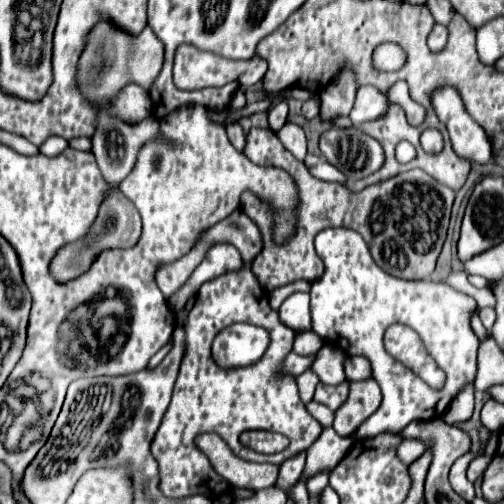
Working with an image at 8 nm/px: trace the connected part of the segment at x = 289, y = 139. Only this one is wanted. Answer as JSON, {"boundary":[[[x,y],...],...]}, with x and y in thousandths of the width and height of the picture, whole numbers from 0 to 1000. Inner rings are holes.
{"boundary":[[[571,242],[556,262],[552,262],[556,282],[583,306],[587,317],[603,317],[607,310],[607,270],[595,250]]]}

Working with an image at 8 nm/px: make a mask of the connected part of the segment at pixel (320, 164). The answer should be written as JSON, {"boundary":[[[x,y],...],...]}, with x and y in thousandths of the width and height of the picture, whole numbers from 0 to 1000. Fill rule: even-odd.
{"boundary":[[[611,306],[607,317],[603,317],[611,341],[623,349],[623,353],[635,353],[635,357],[647,357],[647,361],[671,361],[671,365],[683,365],[687,361],[687,349],[663,333],[659,325],[651,325],[639,310],[623,310],[623,306]]]}

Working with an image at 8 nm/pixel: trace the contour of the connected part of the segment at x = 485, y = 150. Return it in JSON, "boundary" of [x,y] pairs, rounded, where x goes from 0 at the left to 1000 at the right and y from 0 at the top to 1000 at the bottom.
{"boundary":[[[865,175],[857,183],[857,210],[869,238],[889,254],[897,290],[909,310],[956,325],[964,325],[976,313],[976,294],[964,262],[925,222],[905,175]]]}

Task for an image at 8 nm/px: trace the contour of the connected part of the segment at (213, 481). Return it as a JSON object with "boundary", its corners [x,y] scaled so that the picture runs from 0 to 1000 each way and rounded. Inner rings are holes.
{"boundary":[[[488,524],[476,540],[433,548],[397,567],[393,591],[377,615],[369,639],[369,702],[357,726],[337,806],[321,829],[321,841],[302,875],[302,901],[315,923],[315,968],[331,988],[365,988],[377,980],[399,980],[427,992],[452,956],[433,948],[413,909],[389,889],[385,869],[401,857],[429,857],[444,877],[484,913],[536,917],[556,925],[591,897],[607,897],[639,857],[635,839],[619,829],[595,786],[579,746],[556,746],[548,734],[581,688],[581,655],[560,643],[548,615],[532,603],[532,579],[508,563],[508,552]],[[460,643],[504,643],[536,663],[532,694],[512,722],[464,734],[437,730],[421,710],[421,675],[437,655]],[[484,853],[532,853],[556,857],[575,869],[575,885],[552,901],[516,901],[488,889],[476,877]]]}

